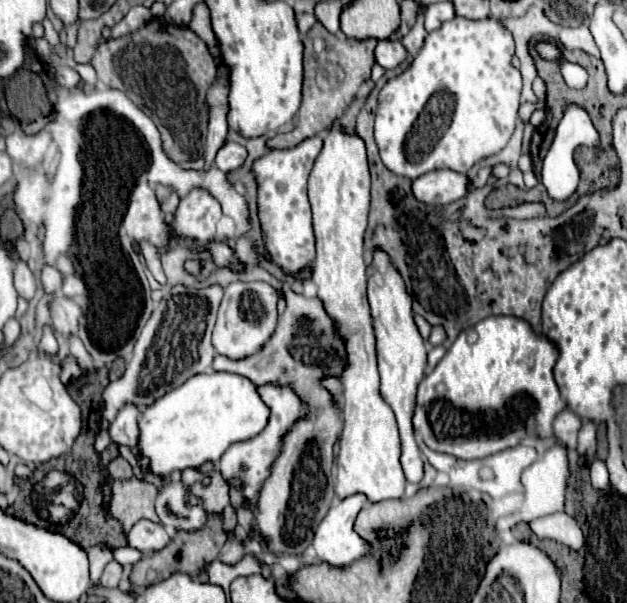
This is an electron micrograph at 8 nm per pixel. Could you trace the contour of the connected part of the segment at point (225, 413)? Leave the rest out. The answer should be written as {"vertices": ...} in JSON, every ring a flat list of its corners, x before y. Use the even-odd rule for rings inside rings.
{"vertices":[[208,372,198,374,186,380,182,386,174,388,160,400,156,400,152,406,148,406,140,418,140,450,150,460,152,474,172,474,172,470,184,470,184,468,198,468,204,462,218,462,220,456,226,452,230,444,250,440,258,436,270,416,270,408,262,402,258,394,258,386,248,380,246,376,230,374,230,372]]}

